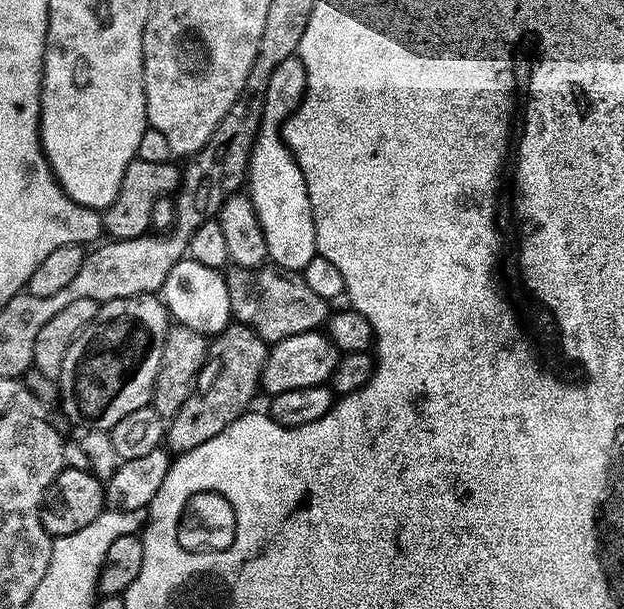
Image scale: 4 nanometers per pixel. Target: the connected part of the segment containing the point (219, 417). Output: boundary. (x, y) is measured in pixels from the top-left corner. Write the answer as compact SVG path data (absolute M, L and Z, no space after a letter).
M232 321L217 335L210 343L209 354L212 359L219 358L220 370L207 383L202 383L203 390L201 386L189 395L177 416L166 423L165 446L172 455L184 454L197 448L197 444L205 444L205 440L213 440L217 432L229 428L233 420L252 409L251 401L261 390L268 349L268 343L259 338L253 328L240 322Z

